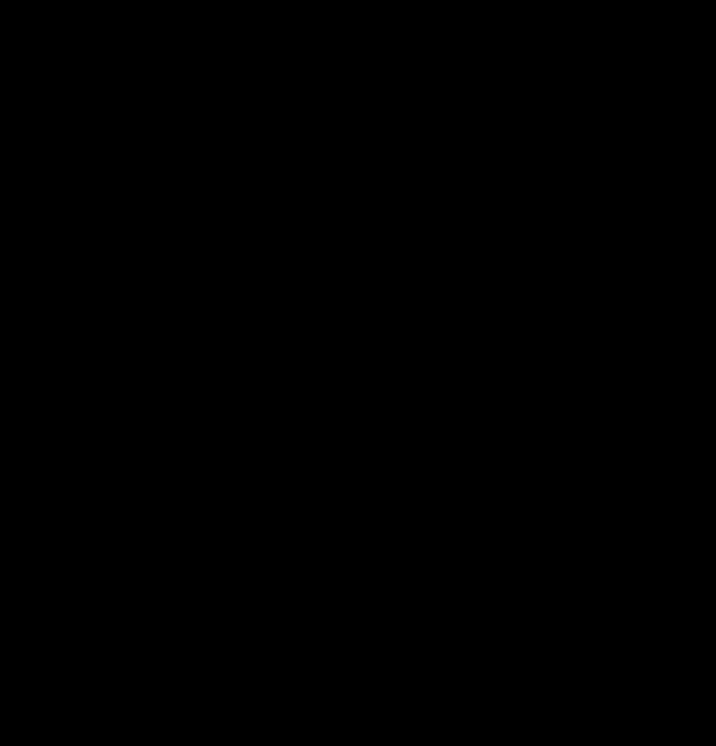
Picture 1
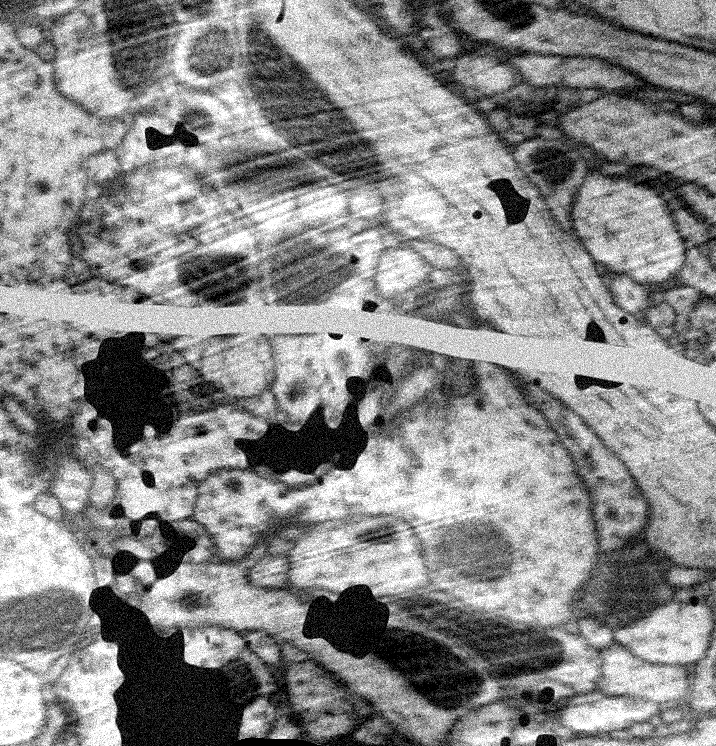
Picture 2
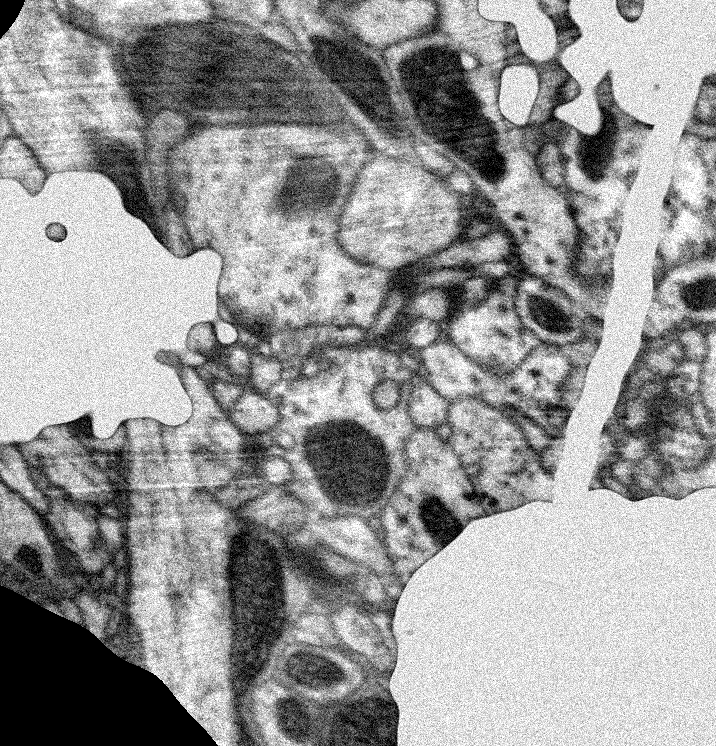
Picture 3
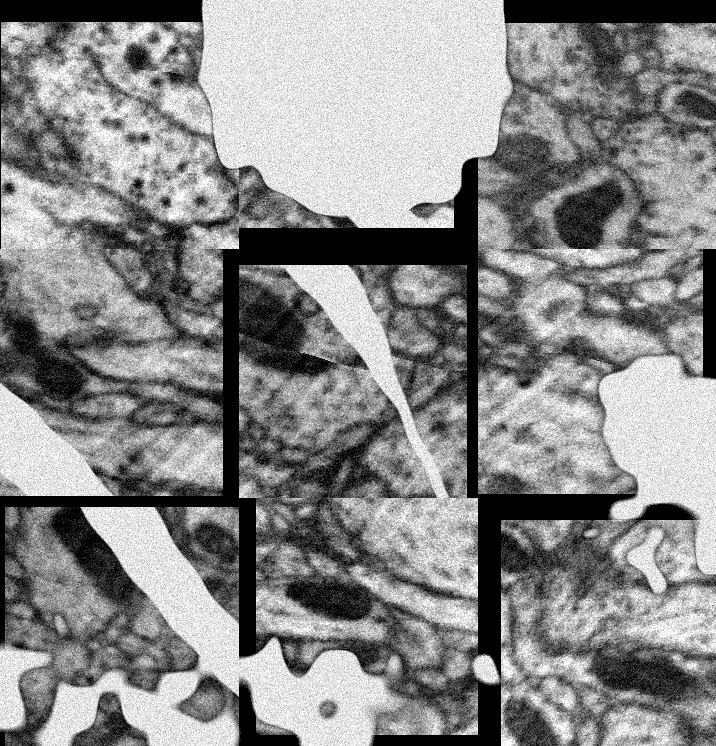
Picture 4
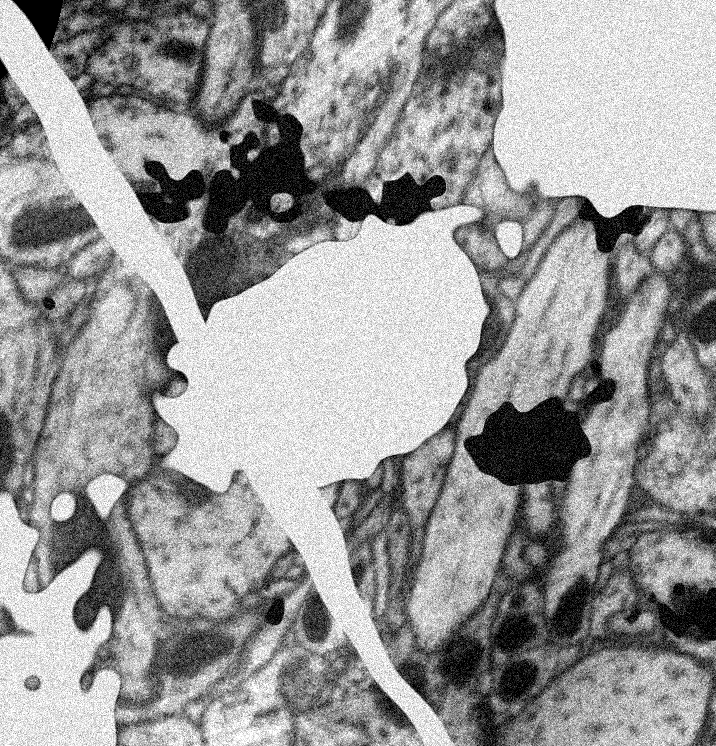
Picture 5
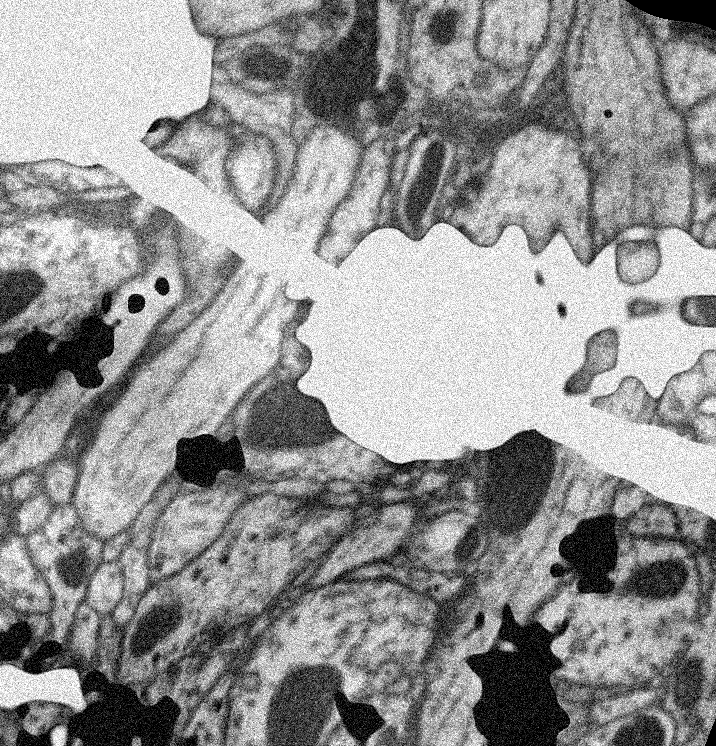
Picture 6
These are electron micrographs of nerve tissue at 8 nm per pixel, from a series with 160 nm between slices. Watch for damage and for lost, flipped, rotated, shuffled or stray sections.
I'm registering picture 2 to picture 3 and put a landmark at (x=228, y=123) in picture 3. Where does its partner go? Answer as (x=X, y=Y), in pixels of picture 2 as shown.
(x=586, y=554)

